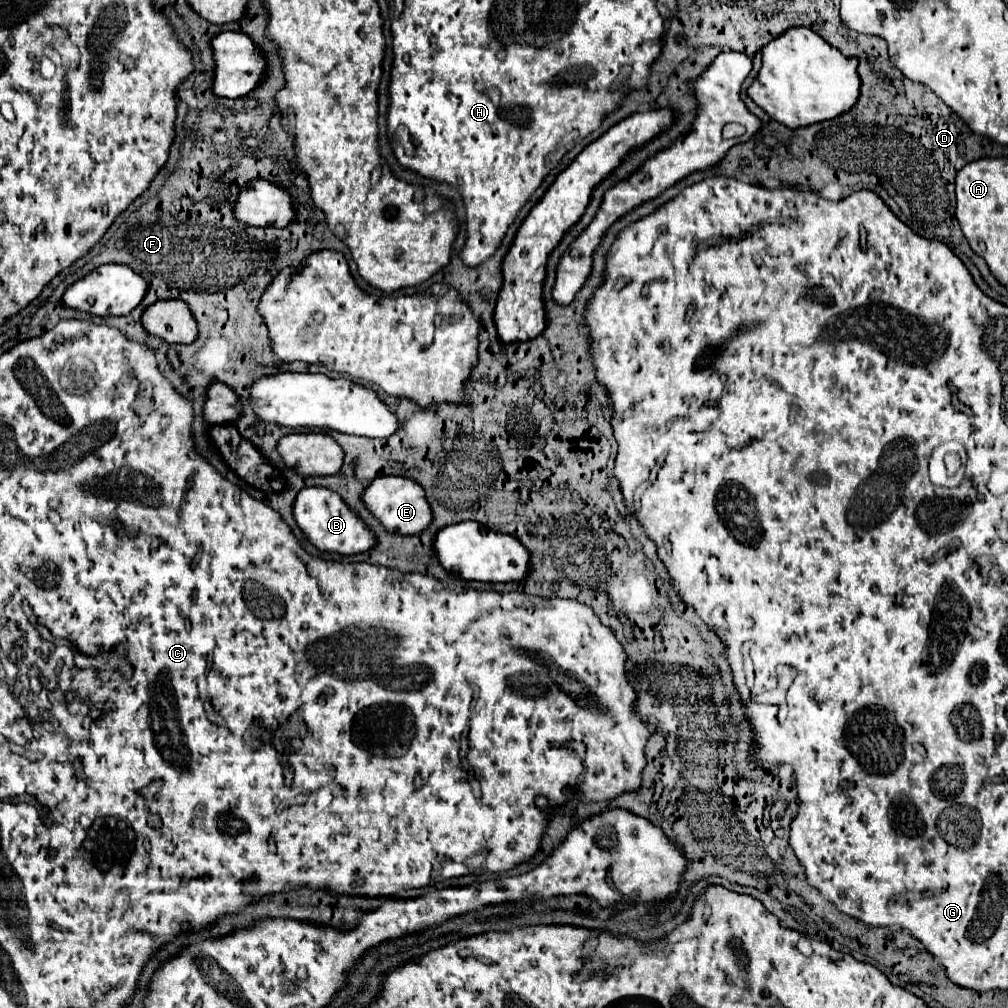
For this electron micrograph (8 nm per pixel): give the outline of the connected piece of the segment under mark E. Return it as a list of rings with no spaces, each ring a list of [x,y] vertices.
[[[377,477],[363,493],[363,501],[367,509],[385,525],[387,531],[391,533],[401,533],[401,535],[415,535],[425,531],[431,521],[433,513],[429,507],[429,501],[425,497],[425,489],[411,477]]]

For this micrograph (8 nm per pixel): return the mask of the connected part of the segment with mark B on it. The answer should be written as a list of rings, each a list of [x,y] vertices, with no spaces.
[[[309,487],[301,489],[295,507],[293,507],[295,521],[305,531],[309,541],[319,551],[333,551],[341,555],[353,555],[353,553],[365,553],[377,545],[375,533],[363,523],[363,519],[341,499],[339,493],[329,491],[325,487]]]

